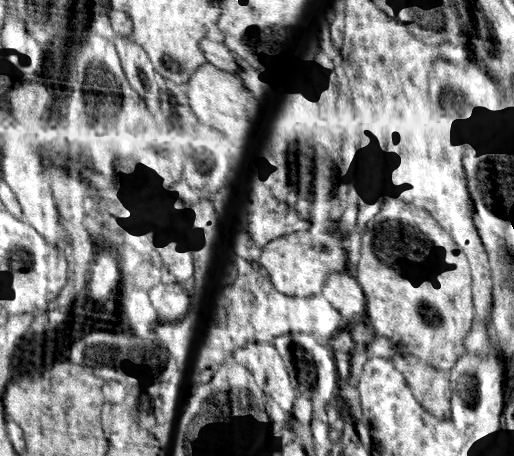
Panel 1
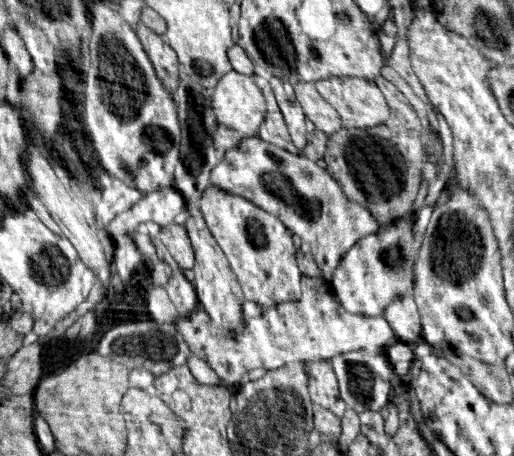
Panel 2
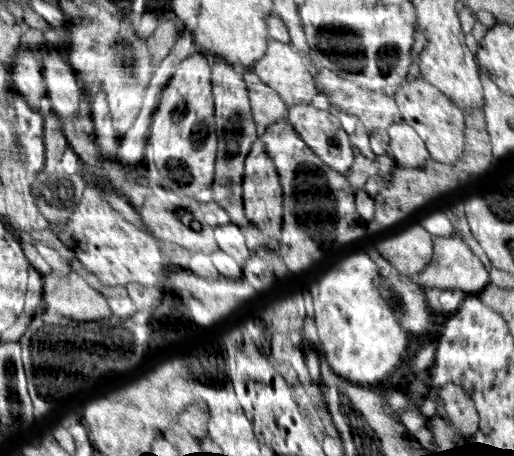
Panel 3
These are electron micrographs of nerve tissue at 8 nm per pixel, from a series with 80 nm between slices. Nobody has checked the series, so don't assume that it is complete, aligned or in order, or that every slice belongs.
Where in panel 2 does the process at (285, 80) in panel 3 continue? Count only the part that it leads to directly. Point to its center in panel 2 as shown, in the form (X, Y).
(239, 103)

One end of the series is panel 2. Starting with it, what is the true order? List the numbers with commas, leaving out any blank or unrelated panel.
2, 1, 3

